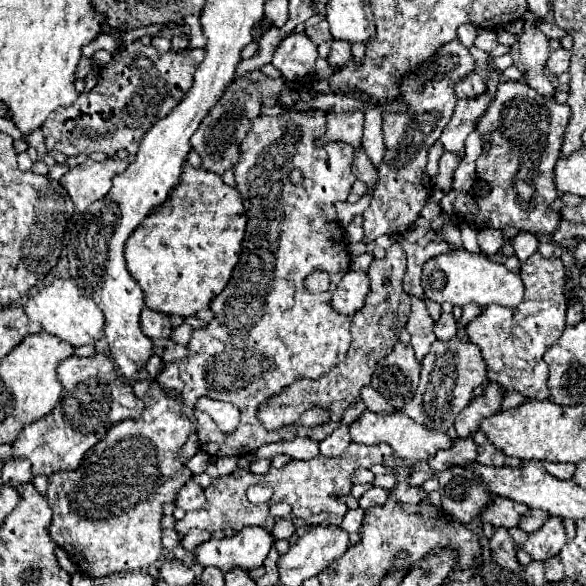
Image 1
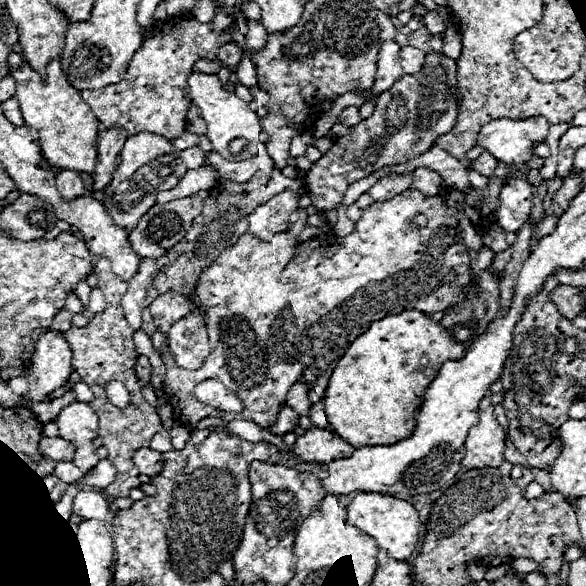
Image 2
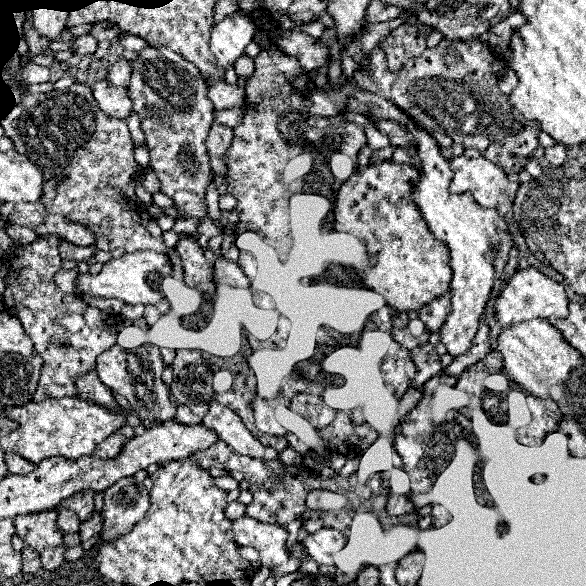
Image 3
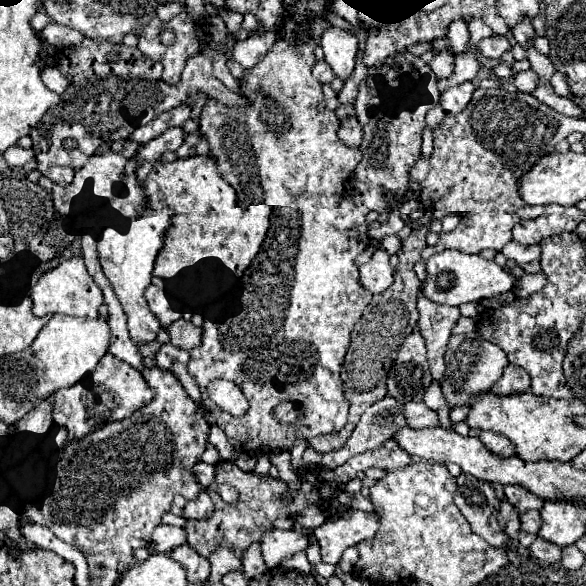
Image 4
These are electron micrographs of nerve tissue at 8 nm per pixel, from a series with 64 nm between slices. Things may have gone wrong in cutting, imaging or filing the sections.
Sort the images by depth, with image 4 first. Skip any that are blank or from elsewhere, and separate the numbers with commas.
4, 3, 2, 1

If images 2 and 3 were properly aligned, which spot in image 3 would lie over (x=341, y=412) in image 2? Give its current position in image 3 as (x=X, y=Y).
(x=405, y=298)

